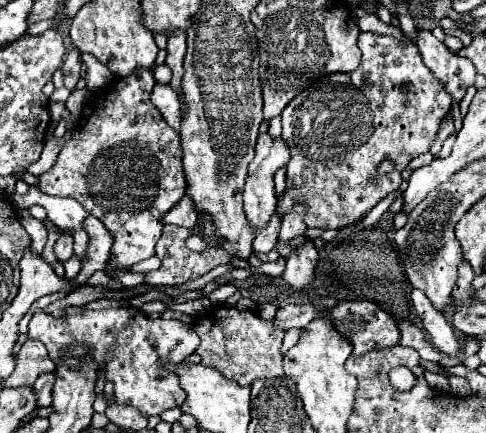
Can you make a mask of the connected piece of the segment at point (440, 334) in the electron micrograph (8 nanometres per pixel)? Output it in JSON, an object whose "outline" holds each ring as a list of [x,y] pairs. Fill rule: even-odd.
{"outline":[[[414,288],[411,290],[411,298],[413,298],[413,306],[415,306],[419,318],[423,320],[425,330],[431,334],[432,342],[437,346],[437,350],[441,350],[447,356],[457,356],[461,348],[459,348],[453,328],[449,326],[445,316],[433,308],[433,304],[429,302],[429,298],[423,291]]]}

